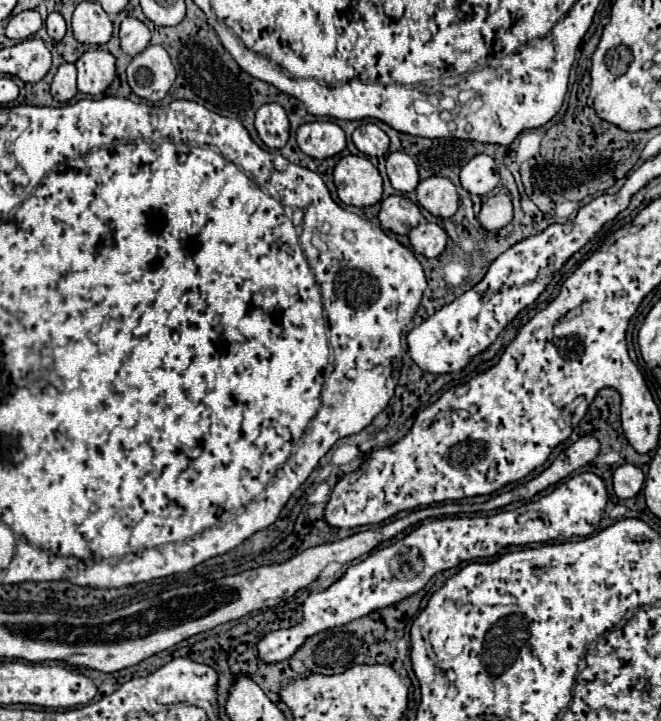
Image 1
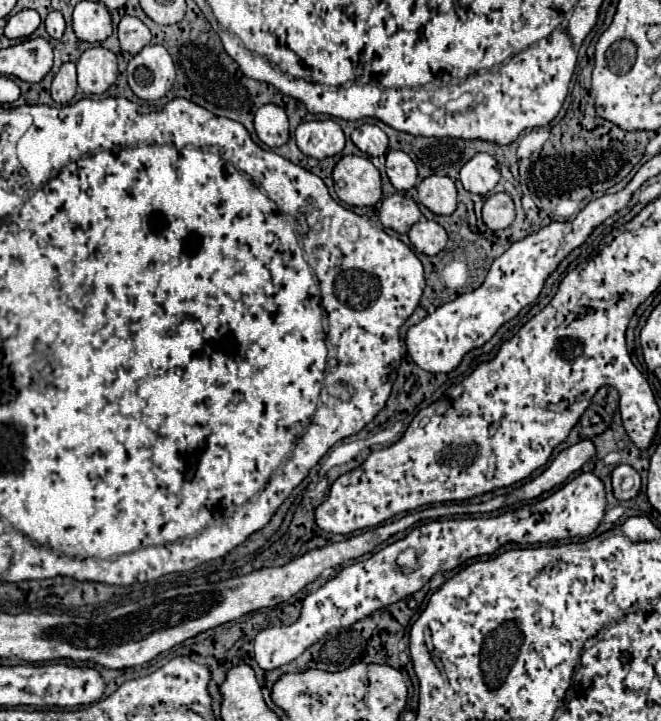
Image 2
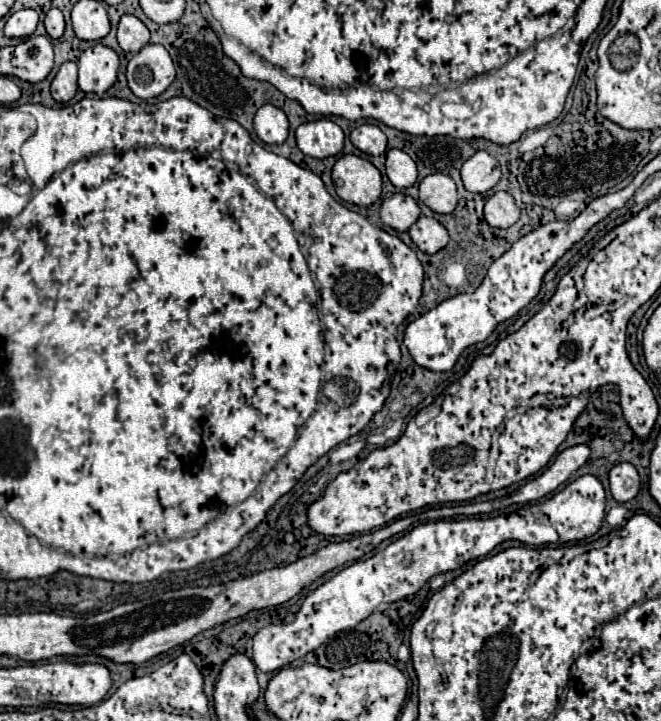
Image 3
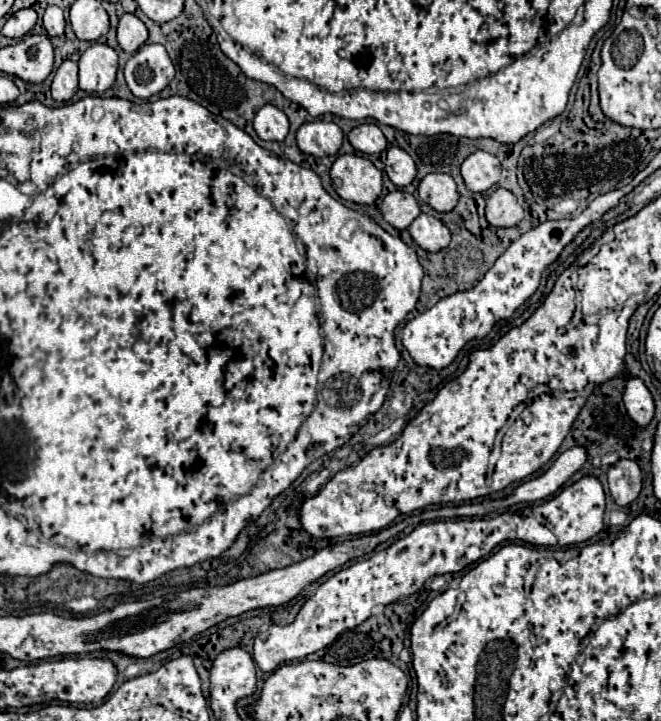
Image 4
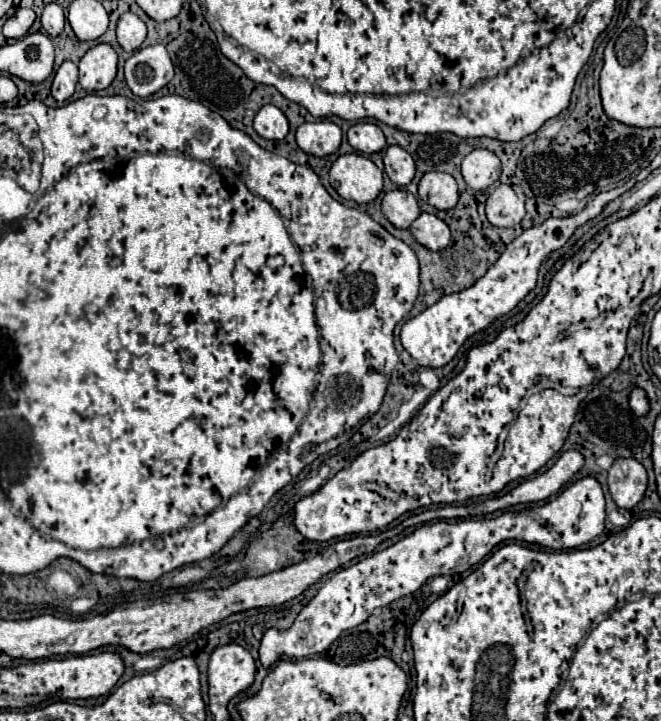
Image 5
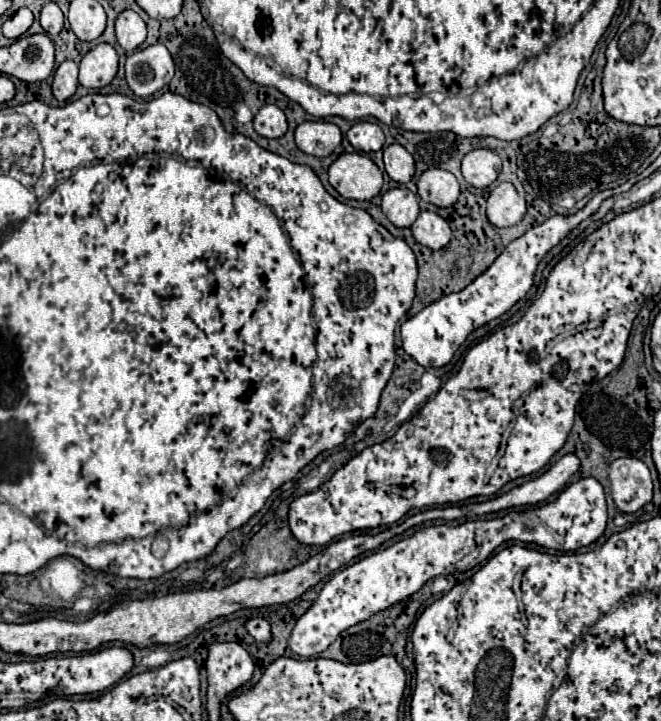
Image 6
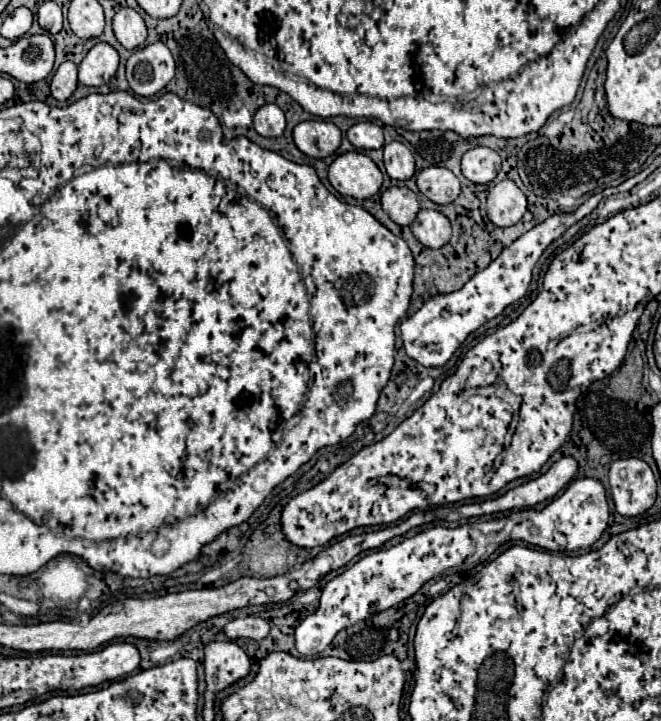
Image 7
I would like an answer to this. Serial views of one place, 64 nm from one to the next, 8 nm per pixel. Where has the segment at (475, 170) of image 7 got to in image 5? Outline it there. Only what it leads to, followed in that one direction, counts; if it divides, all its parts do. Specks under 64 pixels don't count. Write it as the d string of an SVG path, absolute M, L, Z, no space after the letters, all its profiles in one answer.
M484 148L472 150L462 160L462 176L472 190L486 190L500 178L500 174L502 174L500 160L490 150Z

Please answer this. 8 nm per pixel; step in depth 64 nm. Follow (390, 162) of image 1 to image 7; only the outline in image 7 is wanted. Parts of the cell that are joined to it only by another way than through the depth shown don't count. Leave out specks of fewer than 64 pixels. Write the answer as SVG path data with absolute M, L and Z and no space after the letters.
M390 142L384 146L384 166L388 176L394 180L408 180L414 176L414 156L400 142Z

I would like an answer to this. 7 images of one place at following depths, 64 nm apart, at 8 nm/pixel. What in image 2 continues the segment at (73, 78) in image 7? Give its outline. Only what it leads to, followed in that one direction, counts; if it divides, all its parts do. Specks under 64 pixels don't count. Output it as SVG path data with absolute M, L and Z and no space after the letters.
M66 62L60 66L58 74L52 80L52 100L66 104L76 94L76 64Z

